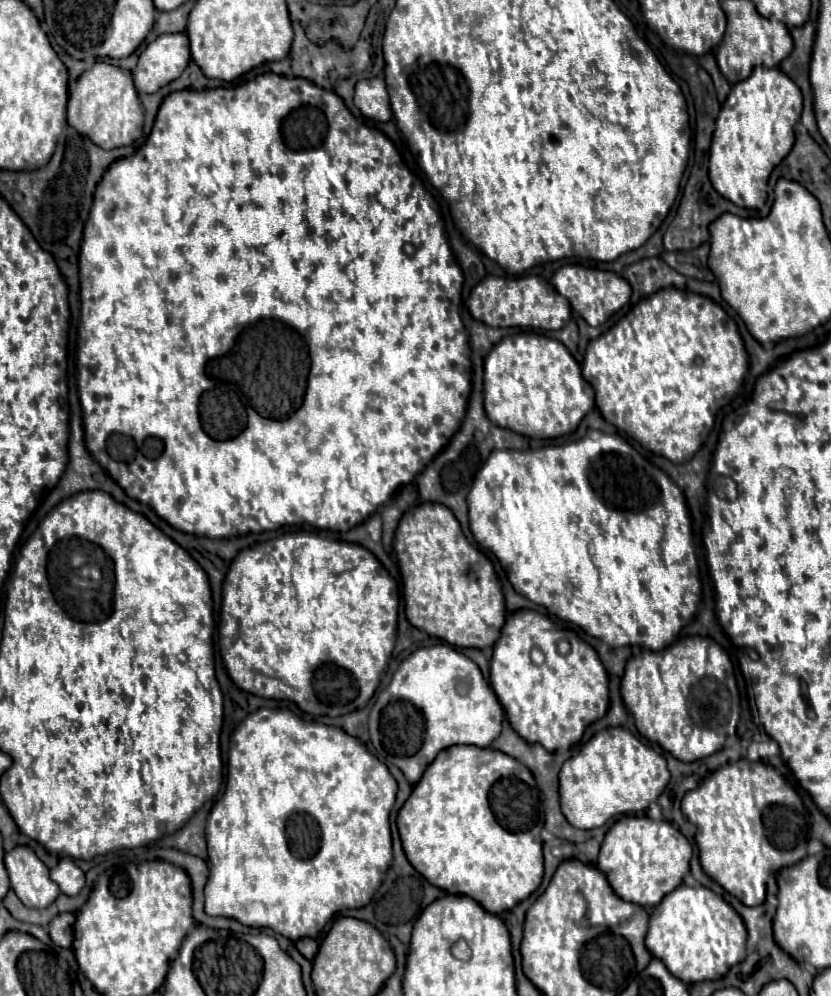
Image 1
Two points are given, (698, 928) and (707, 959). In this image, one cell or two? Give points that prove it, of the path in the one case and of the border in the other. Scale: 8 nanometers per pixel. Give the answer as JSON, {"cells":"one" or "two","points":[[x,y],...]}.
{"cells":"one","points":[[701,944]]}

